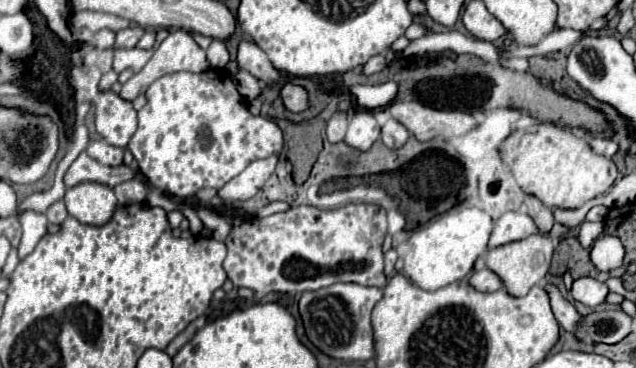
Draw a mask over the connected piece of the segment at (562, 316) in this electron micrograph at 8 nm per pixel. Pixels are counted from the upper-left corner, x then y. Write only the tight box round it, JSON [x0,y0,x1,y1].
[546,284,582,332]

